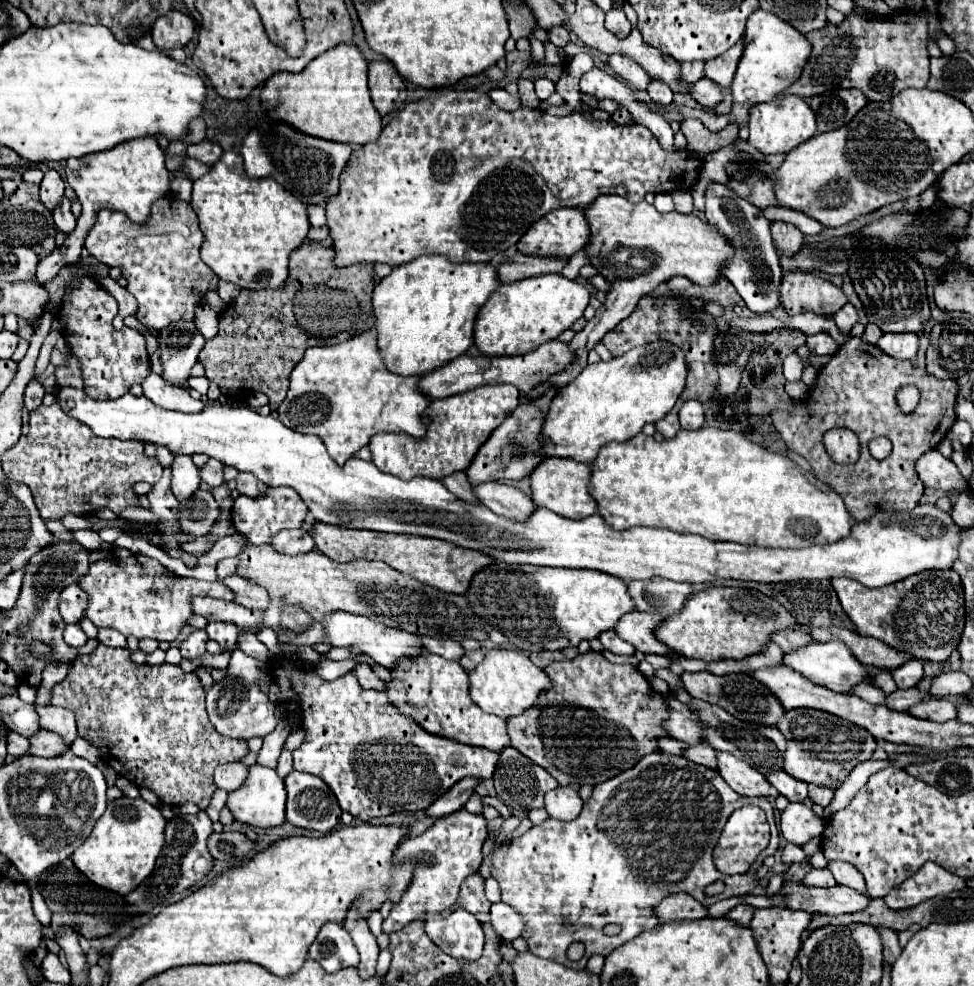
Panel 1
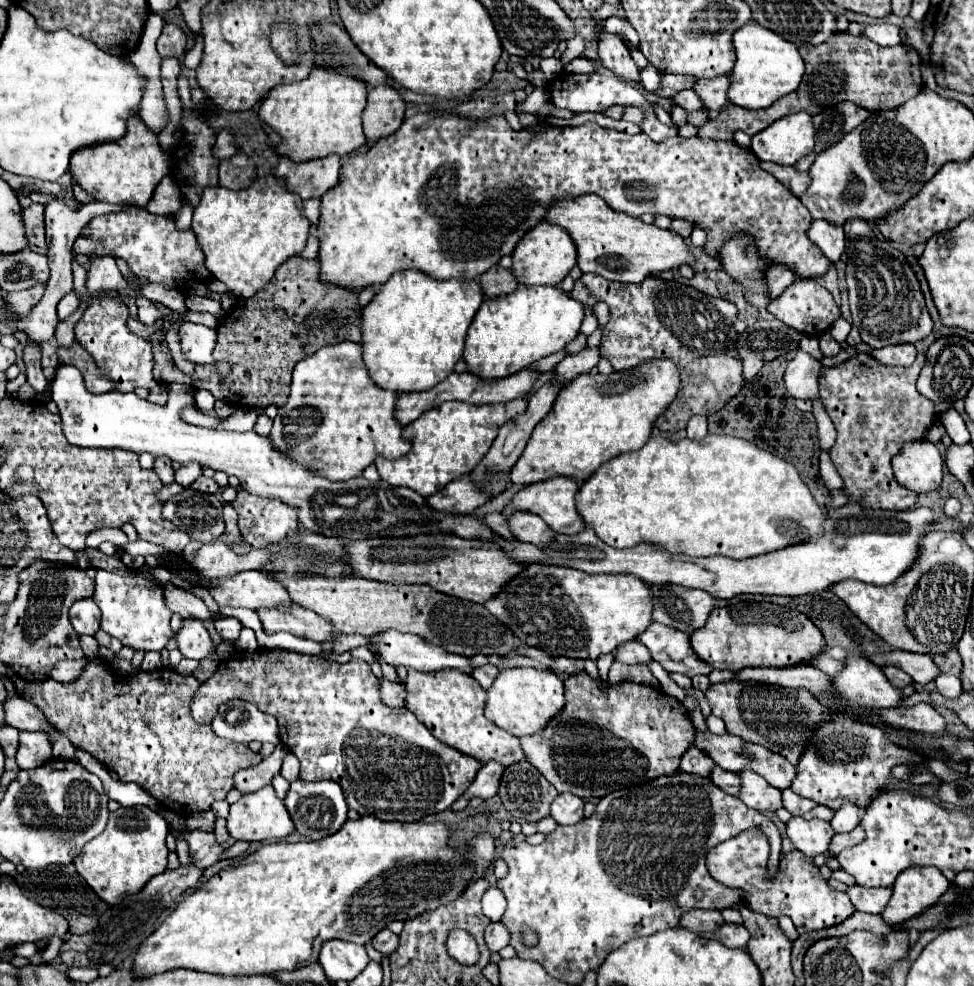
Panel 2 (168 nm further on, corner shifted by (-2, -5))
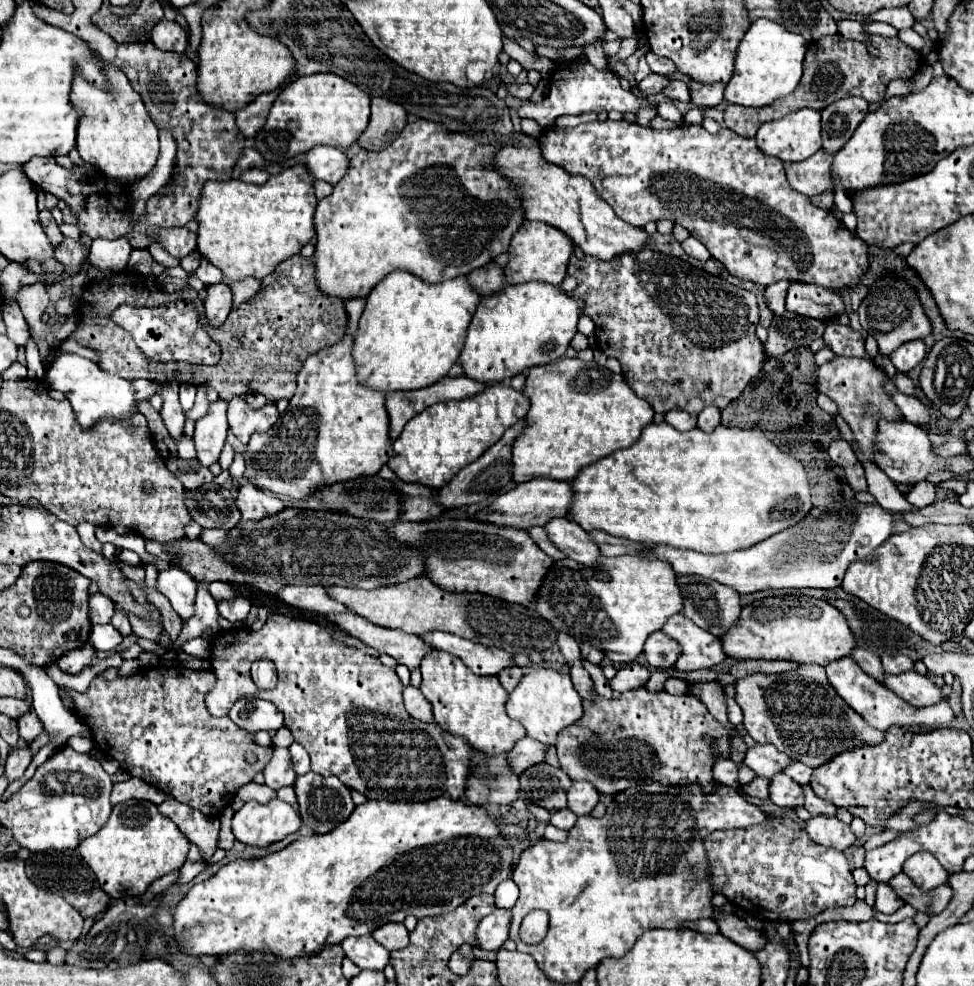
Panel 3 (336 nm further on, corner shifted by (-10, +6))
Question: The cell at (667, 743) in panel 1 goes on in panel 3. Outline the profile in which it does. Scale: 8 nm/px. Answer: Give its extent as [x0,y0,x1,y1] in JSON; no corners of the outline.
[713,759,739,789]

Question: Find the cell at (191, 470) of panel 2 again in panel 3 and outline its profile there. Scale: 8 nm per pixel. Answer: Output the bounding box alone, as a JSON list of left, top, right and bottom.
[193,399,227,467]

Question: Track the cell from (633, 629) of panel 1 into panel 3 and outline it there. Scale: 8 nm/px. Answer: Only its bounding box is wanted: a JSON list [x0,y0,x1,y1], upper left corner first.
[663,613,727,671]

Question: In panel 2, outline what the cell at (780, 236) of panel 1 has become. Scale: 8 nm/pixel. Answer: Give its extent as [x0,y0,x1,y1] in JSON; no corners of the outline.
[767,264,799,298]

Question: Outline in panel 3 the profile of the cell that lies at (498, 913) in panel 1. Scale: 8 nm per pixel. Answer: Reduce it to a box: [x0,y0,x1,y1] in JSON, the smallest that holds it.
[477,909,511,951]

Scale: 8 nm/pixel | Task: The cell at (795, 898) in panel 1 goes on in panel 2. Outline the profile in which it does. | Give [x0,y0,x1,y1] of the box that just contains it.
[707,828,855,934]

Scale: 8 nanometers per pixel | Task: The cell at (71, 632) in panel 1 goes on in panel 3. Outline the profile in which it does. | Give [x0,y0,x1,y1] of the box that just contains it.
[91,623,123,653]

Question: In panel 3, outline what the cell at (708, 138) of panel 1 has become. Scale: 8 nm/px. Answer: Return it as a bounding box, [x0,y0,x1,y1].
[725,35,921,137]

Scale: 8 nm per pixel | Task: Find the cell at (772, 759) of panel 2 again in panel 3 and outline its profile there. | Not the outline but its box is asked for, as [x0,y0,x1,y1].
[783,761,813,785]

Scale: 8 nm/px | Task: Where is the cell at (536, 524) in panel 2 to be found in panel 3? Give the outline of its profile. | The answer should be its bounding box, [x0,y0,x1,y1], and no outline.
[545,519,601,567]

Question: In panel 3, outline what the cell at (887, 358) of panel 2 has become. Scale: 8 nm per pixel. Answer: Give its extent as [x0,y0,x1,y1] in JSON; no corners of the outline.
[891,341,927,373]

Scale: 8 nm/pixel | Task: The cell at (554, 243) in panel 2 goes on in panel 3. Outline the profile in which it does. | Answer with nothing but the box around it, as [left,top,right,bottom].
[503,221,573,285]

